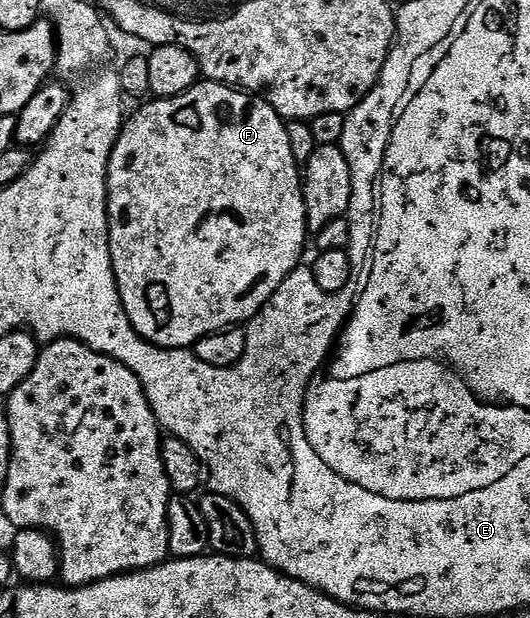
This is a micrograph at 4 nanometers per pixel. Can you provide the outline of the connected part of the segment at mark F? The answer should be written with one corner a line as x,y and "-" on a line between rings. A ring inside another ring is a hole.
198,82
194,88
166,100
145,102
137,113
130,115
121,129
109,159
109,245
115,282
131,326
144,340
160,348
192,349
194,342
212,332
244,325
257,315
279,290
282,282
302,263
301,251
305,248
305,190
303,172
291,154
291,138
287,138
287,124
267,101
256,95
229,88
226,84

